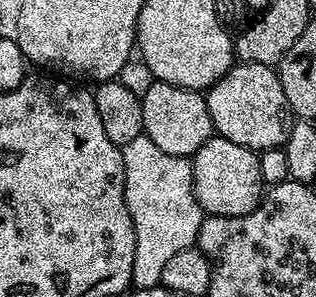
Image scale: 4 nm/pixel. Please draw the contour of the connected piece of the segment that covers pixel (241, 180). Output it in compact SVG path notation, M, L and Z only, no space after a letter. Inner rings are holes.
M215 134L190 157L193 190L200 208L209 216L244 216L253 211L265 195L259 157L251 148L237 146Z

